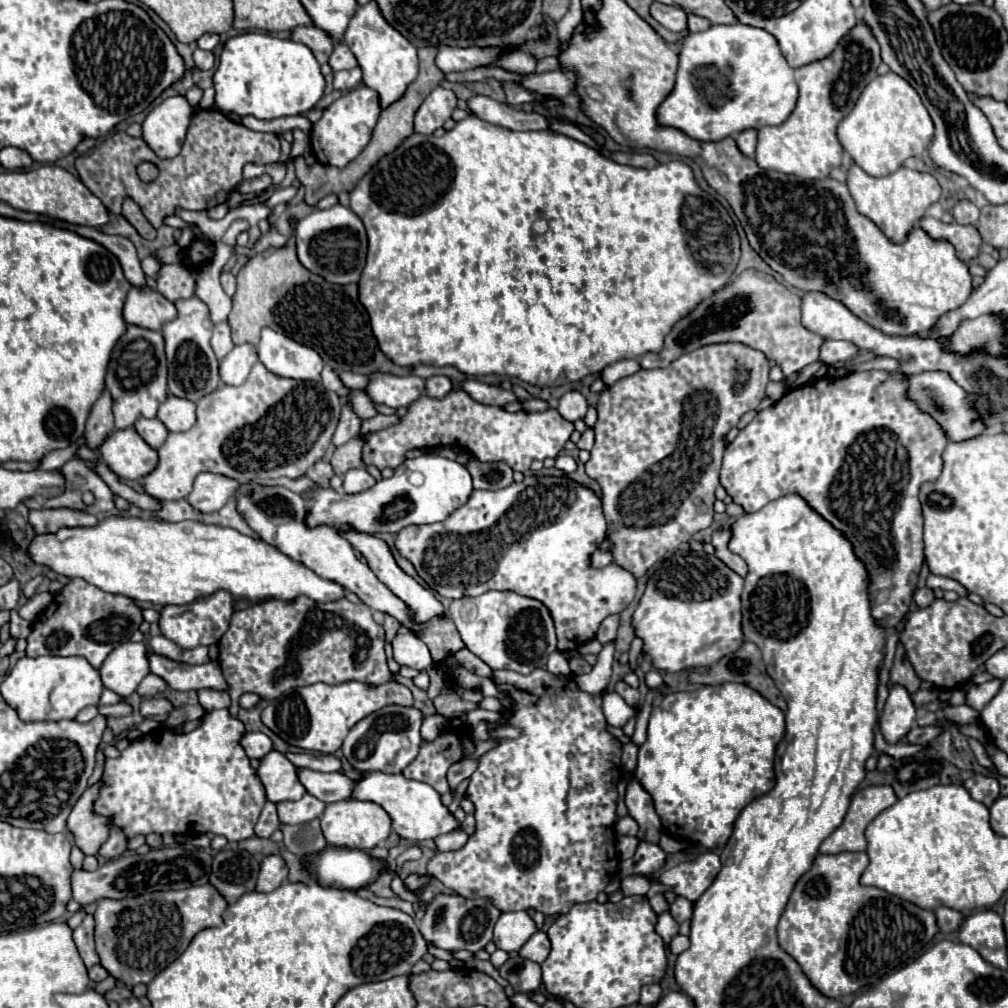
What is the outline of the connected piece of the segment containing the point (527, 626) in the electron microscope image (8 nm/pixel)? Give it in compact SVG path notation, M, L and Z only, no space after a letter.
M490 590L482 596L462 596L452 600L448 614L466 648L484 660L492 670L508 668L518 674L530 674L534 668L546 668L546 656L556 650L554 622L540 600L514 592Z

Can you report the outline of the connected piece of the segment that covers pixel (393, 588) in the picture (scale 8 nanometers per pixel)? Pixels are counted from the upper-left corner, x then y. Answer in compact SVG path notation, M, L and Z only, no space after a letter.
M346 532L344 538L368 560L368 566L370 566L372 572L378 576L378 580L384 582L384 584L390 588L390 592L392 592L394 596L398 596L398 598L406 604L412 622L424 624L424 622L432 620L434 616L438 616L438 618L444 616L444 606L434 598L434 594L432 594L430 590L422 588L414 578L410 578L408 574L404 574L404 572L398 568L398 564L394 562L394 558L392 558L392 554L390 554L390 550L388 550L388 546L386 546L384 540L380 540L380 538L372 536L372 534L362 534L362 532Z

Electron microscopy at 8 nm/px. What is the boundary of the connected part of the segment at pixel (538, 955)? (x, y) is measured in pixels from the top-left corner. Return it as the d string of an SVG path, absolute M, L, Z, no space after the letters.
M542 930L532 934L530 940L520 948L522 958L528 958L528 960L538 962L538 964L542 964L546 960L548 952L550 952L550 940L548 940L546 932L542 932Z

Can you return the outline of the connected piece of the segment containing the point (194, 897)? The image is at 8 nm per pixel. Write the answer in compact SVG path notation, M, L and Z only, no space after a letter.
M210 884L190 886L186 890L150 892L146 896L122 900L98 900L94 912L94 936L100 964L128 988L140 982L148 984L188 948L190 940L200 930L222 926L222 912L226 906L226 900Z

